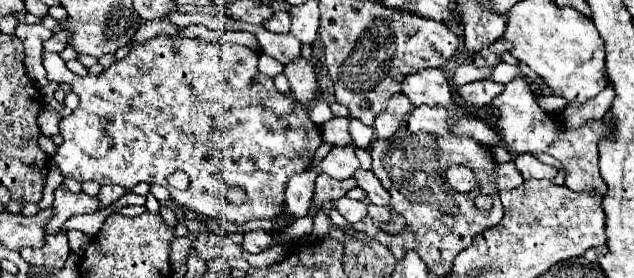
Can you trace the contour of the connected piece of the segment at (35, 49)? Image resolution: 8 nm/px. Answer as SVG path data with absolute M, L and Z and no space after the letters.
M18 23L18 27L16 27L16 37L24 43L24 53L26 53L24 65L26 65L28 77L32 79L32 83L38 89L48 85L46 71L42 69L42 43L46 39L50 39L52 35L54 33L50 29L46 29L46 27L42 27L40 23L34 23L34 25Z

